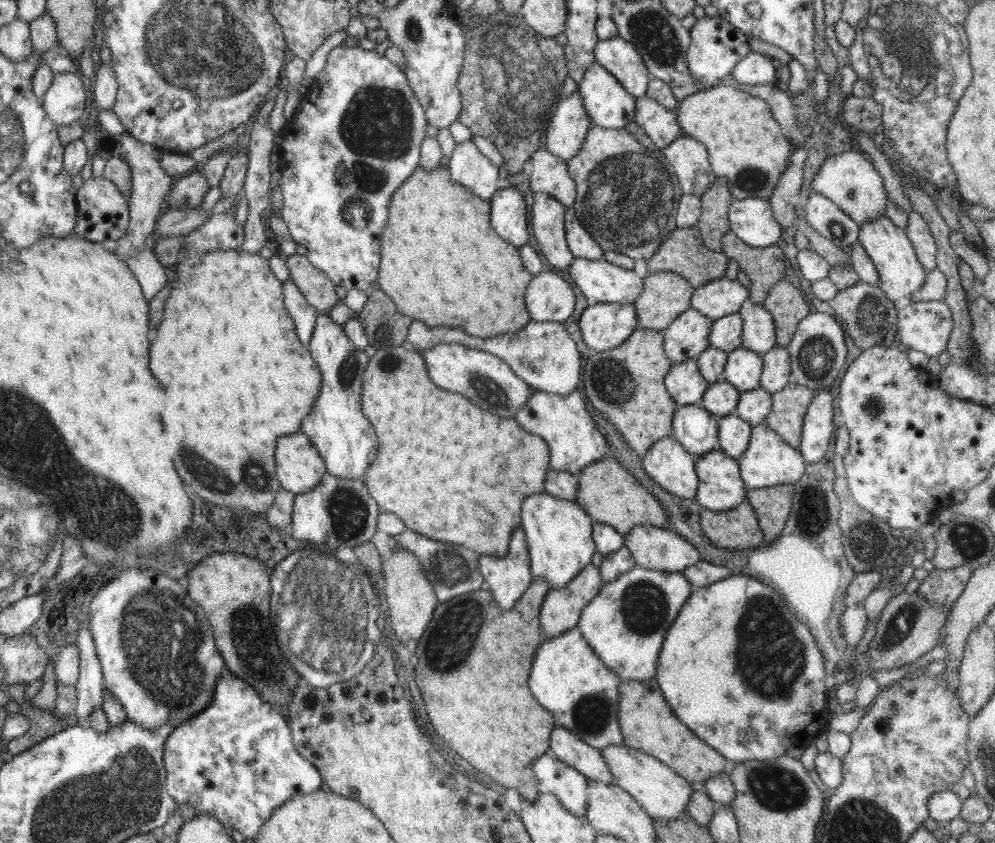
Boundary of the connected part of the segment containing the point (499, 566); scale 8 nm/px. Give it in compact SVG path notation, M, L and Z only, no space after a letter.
M517 528L512 532L509 549L505 556L492 557L487 554L481 554L478 559L478 571L480 571L484 582L488 583L494 601L500 609L512 610L512 608L518 607L517 602L522 598L522 594L526 592L533 578L525 532L521 528Z

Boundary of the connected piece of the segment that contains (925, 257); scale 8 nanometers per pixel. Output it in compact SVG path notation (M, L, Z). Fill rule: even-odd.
M916 211L908 213L908 226L906 226L905 234L912 242L917 259L927 272L937 268L936 242L930 235L928 225L920 213Z

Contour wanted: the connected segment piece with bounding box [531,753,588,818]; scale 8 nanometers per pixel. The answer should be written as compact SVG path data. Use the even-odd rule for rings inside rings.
M544 754L531 764L538 781L540 793L550 793L577 817L587 815L587 780L575 768L552 756Z

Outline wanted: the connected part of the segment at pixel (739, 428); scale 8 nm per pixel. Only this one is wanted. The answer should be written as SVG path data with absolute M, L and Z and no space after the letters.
M737 414L726 415L718 421L719 446L724 454L738 458L748 448L751 435L749 422L744 422Z

